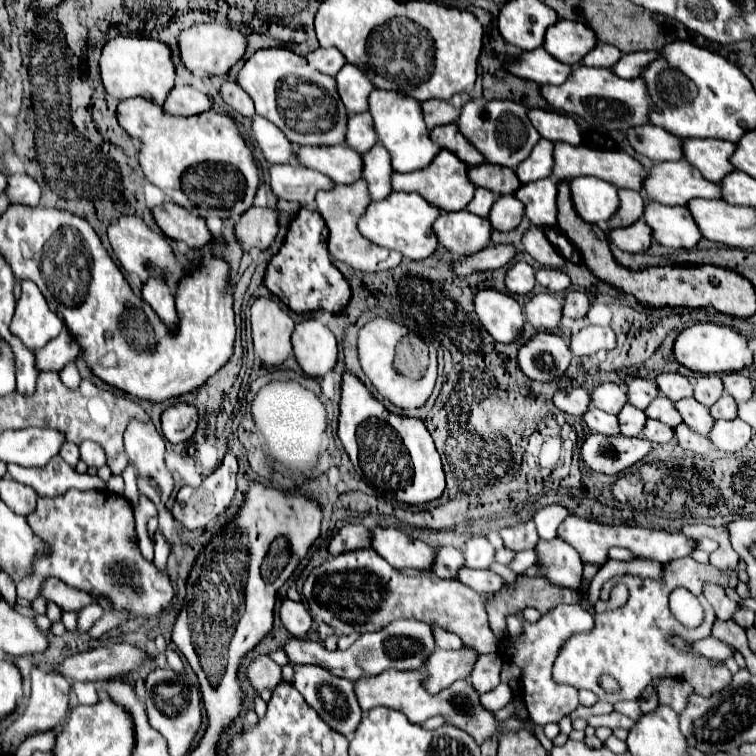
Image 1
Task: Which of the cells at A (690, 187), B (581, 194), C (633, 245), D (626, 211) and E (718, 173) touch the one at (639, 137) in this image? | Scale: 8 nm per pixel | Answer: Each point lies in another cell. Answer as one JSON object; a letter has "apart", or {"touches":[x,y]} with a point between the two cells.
{"A":{"touches":[669,160]},"B":"apart","C":"apart","D":"apart","E":{"touches":[682,148]}}

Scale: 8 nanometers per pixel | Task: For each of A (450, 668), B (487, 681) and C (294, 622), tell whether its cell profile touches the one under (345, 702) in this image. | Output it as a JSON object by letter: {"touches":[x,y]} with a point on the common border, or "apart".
{"A":"apart","B":"apart","C":"apart"}

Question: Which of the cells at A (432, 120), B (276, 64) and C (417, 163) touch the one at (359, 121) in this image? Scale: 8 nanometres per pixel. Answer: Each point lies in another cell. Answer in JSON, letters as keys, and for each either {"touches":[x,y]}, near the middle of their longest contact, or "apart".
{"A":"apart","B":{"touches":[347,128]},"C":{"touches":[374,126]}}

